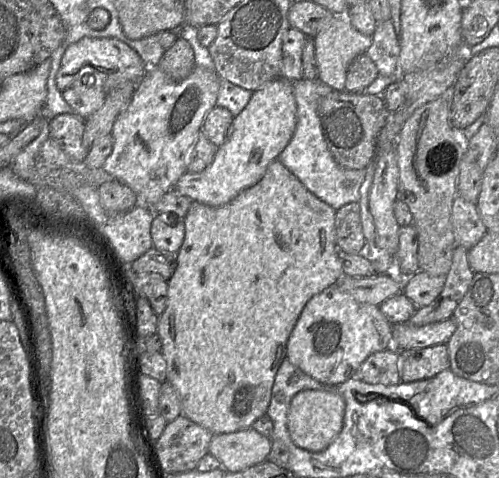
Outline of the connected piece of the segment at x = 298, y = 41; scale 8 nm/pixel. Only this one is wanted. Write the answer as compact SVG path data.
M290 27L282 41L282 77L297 81L303 79L302 75L302 52L308 37L300 30Z

